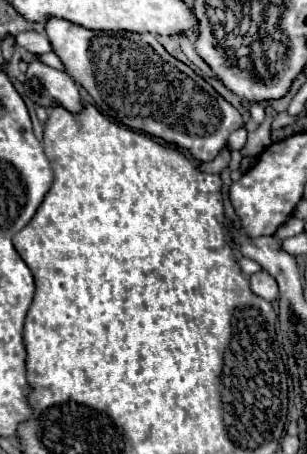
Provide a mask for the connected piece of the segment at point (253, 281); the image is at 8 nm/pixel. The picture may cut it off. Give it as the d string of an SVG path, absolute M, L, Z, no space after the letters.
M258 271L250 277L250 287L256 295L260 295L266 301L276 301L278 299L278 285L276 279L272 275L268 275L266 271Z

